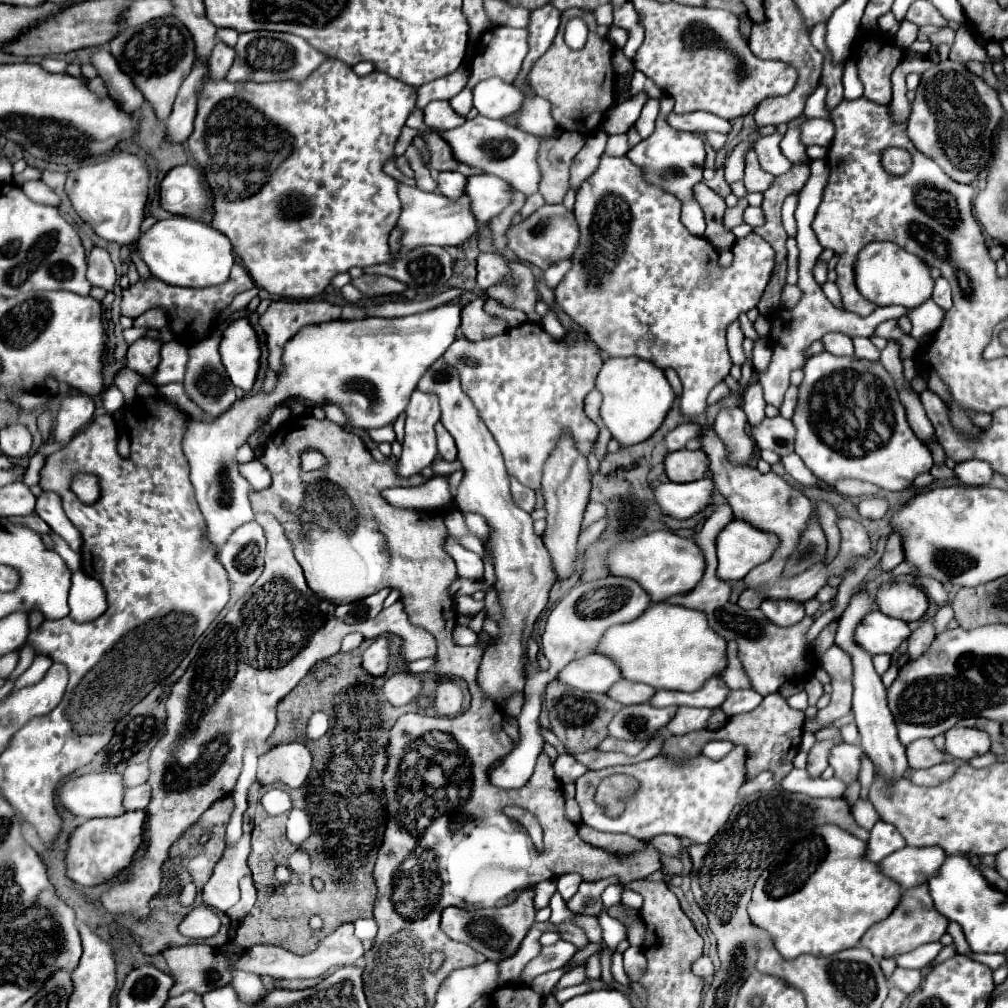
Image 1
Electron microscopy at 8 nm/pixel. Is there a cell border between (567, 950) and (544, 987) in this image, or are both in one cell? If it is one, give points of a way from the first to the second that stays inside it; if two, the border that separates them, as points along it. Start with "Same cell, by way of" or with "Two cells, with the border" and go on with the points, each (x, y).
Two cells, with the border (530, 986), (532, 984), (532, 981), (538, 975), (556, 969), (563, 969), (566, 967)

